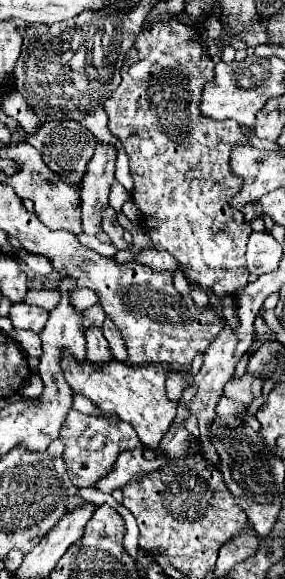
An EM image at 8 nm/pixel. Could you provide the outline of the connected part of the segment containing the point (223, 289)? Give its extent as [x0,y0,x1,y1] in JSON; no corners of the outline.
[104,19,252,329]

